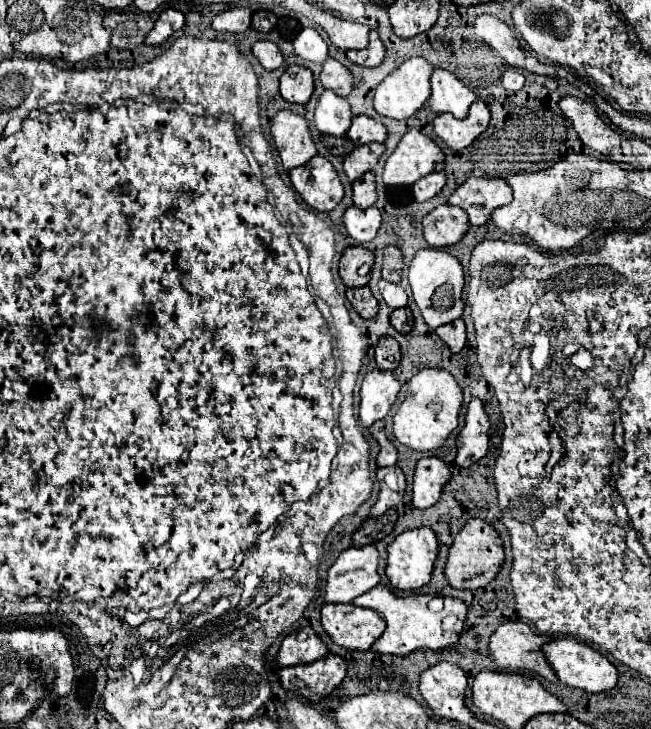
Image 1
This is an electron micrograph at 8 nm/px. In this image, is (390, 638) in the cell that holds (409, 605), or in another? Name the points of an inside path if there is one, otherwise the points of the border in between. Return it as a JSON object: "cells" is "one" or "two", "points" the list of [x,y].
{"cells":"one","points":[[399,622]]}

